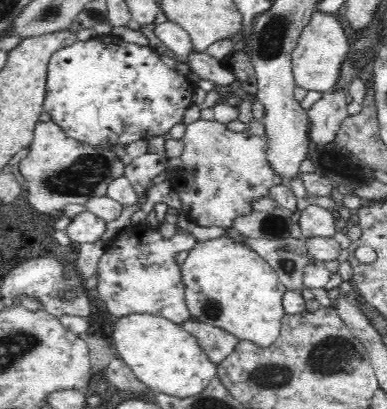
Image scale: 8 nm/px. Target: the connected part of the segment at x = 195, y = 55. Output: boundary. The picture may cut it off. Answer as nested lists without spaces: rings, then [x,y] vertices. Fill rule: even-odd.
[[[193,49],[186,54],[186,59],[191,64],[191,70],[195,70],[199,78],[210,80],[214,85],[231,86],[233,84],[234,75],[227,63],[217,60],[206,51]]]

